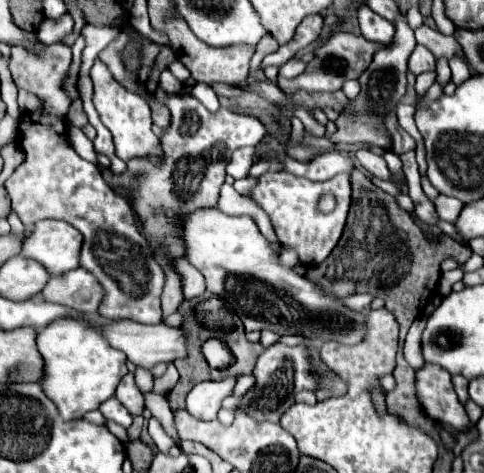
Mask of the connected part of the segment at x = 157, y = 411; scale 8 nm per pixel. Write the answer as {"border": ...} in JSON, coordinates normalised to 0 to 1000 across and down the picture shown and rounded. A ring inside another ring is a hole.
{"border":[[[306,831],[306,839],[302,839],[302,865],[314,873],[318,886],[331,890],[335,907],[343,911],[343,920],[355,924],[360,937],[364,937],[364,945],[372,947],[372,924],[368,924],[368,915],[360,907],[360,873],[347,860],[343,839],[339,835],[322,835],[322,831]]]}

